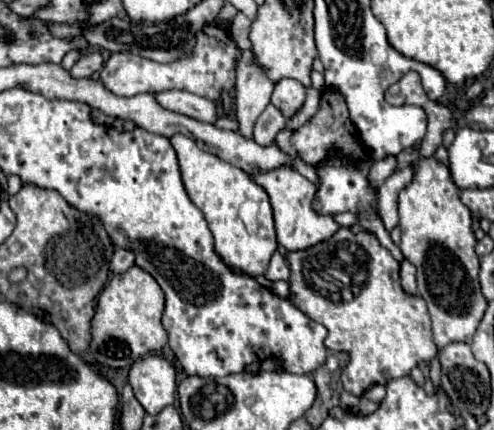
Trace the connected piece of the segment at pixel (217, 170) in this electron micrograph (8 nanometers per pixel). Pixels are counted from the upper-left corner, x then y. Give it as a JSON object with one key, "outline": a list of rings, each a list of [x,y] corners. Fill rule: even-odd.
{"outline":[[[174,135],[170,143],[178,155],[186,193],[190,195],[192,203],[204,213],[208,227],[214,235],[216,253],[222,257],[222,261],[226,261],[230,269],[238,273],[244,273],[250,277],[264,275],[272,255],[278,249],[268,193],[246,171],[222,161],[220,157],[214,157],[212,153],[202,151],[194,141],[190,141],[190,137]],[[246,199],[252,199],[258,203],[258,215],[256,215],[258,229],[248,229],[240,217],[240,205]]]}

